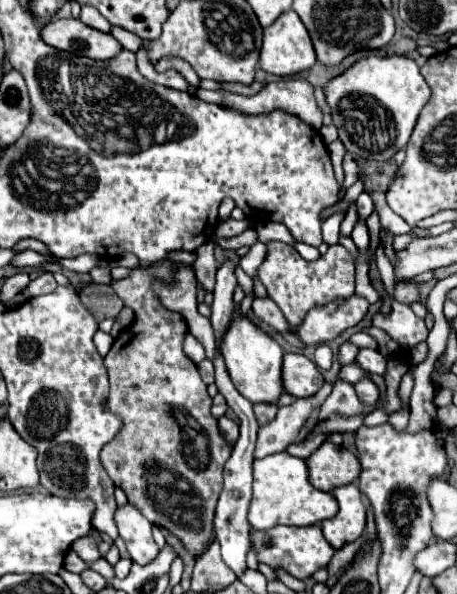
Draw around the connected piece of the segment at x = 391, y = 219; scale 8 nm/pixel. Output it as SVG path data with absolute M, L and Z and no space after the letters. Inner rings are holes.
M374 191L374 193L370 193L370 195L372 195L372 201L374 201L374 205L376 205L378 213L380 213L380 223L382 223L390 233L402 235L402 233L410 233L410 231L412 231L412 229L408 227L408 223L388 207L382 191Z

